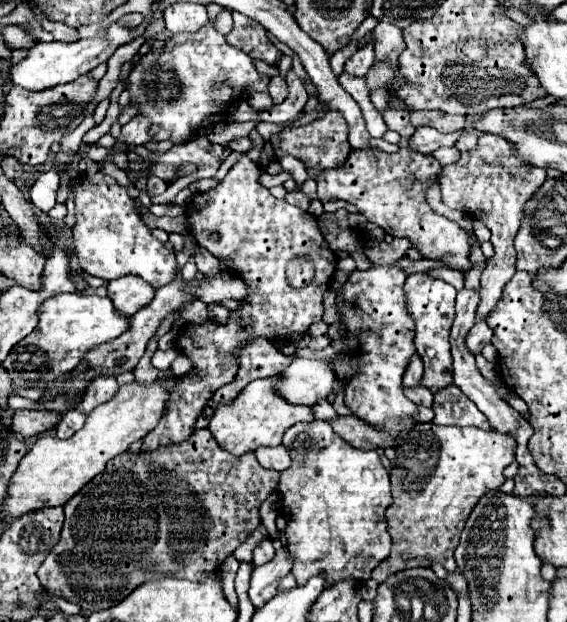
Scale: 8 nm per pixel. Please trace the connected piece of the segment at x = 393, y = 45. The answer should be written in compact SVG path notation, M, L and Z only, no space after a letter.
M379 22L373 30L373 40L375 40L375 58L389 58L393 60L393 66L397 66L399 54L405 50L401 30L393 24Z

